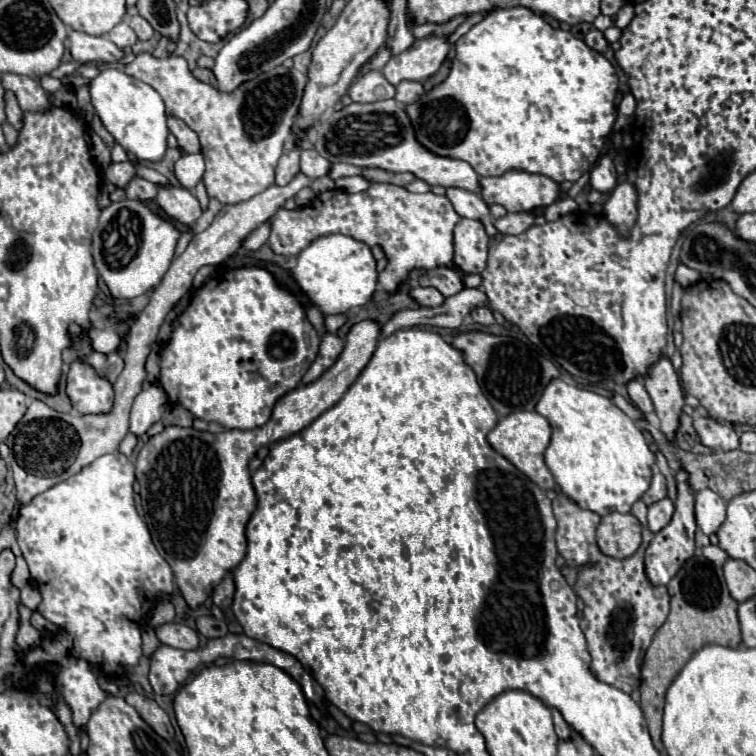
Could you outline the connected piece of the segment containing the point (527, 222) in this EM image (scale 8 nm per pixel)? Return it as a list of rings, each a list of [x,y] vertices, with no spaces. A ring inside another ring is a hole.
[[[508,213],[506,217],[494,219],[494,227],[504,235],[520,235],[534,225],[532,213]]]

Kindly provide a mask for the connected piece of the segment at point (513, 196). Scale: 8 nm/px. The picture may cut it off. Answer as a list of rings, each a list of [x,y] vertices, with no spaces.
[[[508,171],[500,177],[482,177],[480,183],[482,183],[482,199],[488,205],[498,203],[508,211],[534,211],[536,207],[548,207],[560,195],[558,183],[554,183],[544,175],[534,175],[526,171]]]

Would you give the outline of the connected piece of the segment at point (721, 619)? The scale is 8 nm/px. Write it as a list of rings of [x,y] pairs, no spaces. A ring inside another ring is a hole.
[[[694,555],[690,557],[682,569],[674,575],[674,579],[666,585],[670,593],[670,615],[666,623],[656,631],[650,647],[646,649],[646,657],[642,663],[642,689],[640,689],[640,707],[644,711],[650,737],[654,747],[666,755],[664,745],[660,741],[662,735],[662,709],[664,695],[674,677],[686,665],[686,661],[704,645],[724,645],[738,647],[740,645],[740,627],[738,627],[738,603],[730,597],[726,581],[722,577],[722,569],[714,567],[708,559]]]

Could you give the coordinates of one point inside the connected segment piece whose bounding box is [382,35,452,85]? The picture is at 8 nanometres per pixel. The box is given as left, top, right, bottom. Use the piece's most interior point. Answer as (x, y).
(423, 58)

